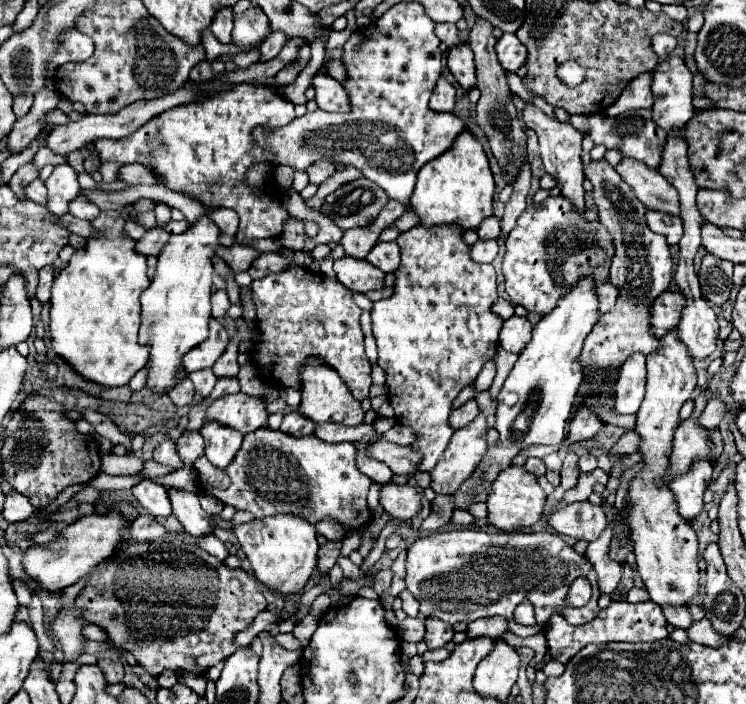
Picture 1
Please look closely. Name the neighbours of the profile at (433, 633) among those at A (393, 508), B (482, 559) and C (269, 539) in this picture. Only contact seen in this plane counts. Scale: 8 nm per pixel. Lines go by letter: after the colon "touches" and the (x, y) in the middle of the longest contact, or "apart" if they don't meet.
A: apart
B: touches (438, 619)
C: apart

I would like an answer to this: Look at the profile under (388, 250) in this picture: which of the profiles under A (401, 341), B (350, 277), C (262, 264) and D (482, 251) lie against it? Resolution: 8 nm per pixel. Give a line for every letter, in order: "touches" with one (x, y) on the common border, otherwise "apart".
A: touches (399, 255)
B: touches (376, 266)
C: apart
D: apart

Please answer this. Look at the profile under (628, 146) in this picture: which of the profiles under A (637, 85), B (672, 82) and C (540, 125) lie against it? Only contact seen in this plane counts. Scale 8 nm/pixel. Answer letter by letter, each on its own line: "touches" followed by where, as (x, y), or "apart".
A: touches (626, 111)
B: touches (657, 123)
C: touches (576, 129)

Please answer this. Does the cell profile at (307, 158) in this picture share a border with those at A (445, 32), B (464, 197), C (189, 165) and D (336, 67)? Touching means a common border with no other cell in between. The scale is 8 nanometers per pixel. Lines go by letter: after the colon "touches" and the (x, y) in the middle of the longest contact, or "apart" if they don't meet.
A: touches (434, 33)
B: touches (429, 162)
C: touches (266, 126)
D: touches (344, 69)

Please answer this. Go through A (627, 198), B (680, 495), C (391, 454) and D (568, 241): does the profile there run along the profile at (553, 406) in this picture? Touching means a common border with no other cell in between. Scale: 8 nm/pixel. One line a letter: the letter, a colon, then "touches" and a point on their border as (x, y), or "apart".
A: touches (583, 345)
B: apart
C: apart
D: touches (570, 289)

